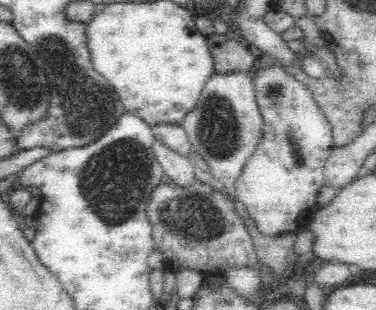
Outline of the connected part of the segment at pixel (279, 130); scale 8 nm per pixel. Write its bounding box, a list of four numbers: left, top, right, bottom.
[235,67,334,237]

